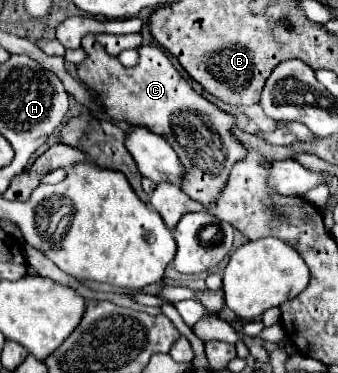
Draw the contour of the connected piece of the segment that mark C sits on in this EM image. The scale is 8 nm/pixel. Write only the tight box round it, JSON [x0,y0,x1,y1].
[78,33,246,205]

